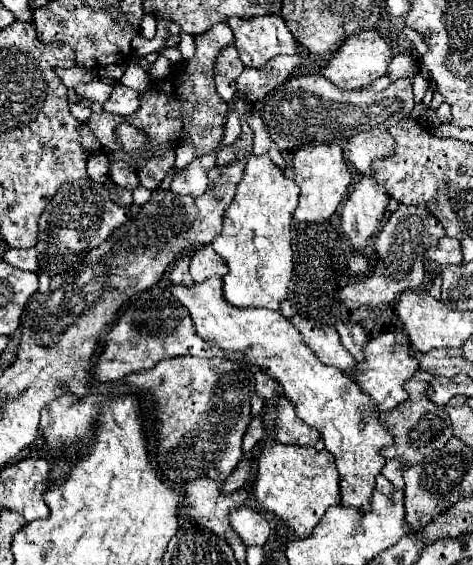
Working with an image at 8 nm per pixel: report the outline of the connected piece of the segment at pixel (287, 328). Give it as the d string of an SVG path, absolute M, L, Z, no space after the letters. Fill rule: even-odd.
M211 277L199 285L169 285L171 293L189 309L197 335L217 343L229 353L241 353L259 371L269 375L295 405L297 415L311 427L317 427L325 449L333 453L341 479L341 505L367 511L375 477L385 465L381 449L393 441L393 435L379 421L375 401L343 371L323 365L315 351L303 341L301 333L277 311L235 307L223 297L223 281Z

